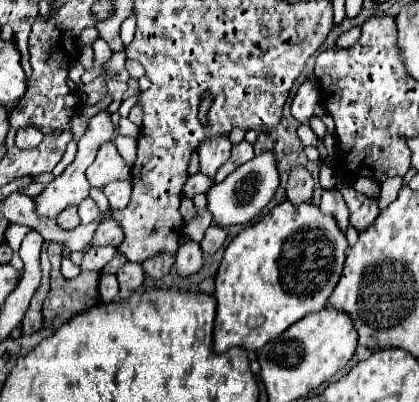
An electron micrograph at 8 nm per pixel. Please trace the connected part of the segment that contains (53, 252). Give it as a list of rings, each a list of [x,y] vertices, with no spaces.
[[[52,242],[48,246],[48,258],[52,262],[52,272],[50,272],[52,282],[42,308],[42,318],[44,318],[42,328],[46,330],[52,326],[52,320],[56,316],[70,318],[100,304],[100,298],[98,298],[100,272],[80,272],[80,276],[74,280],[64,278],[60,274],[62,246],[58,242]]]

